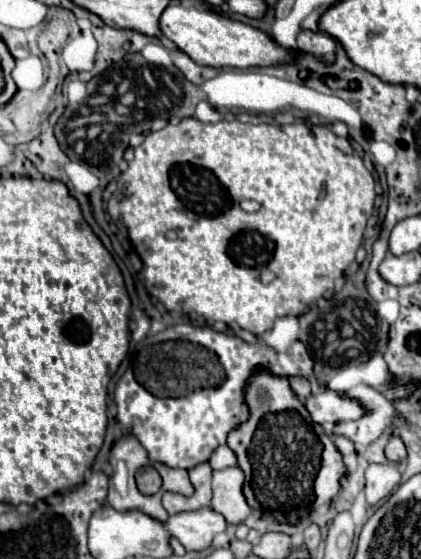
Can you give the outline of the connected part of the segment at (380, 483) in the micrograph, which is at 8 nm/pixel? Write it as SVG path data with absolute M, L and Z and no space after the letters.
M389 462L371 464L365 472L365 478L367 478L367 484L365 484L367 506L375 506L393 492L393 488L401 480L401 472L397 464L389 464Z

